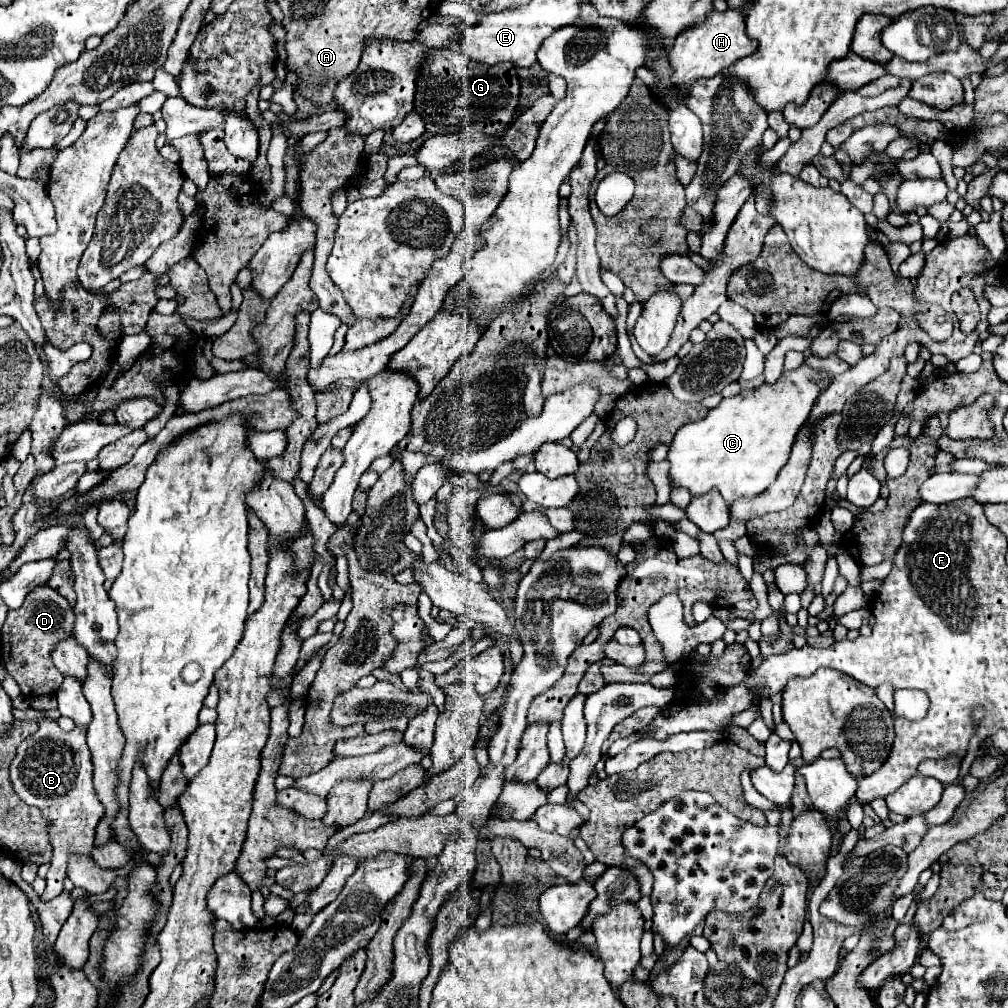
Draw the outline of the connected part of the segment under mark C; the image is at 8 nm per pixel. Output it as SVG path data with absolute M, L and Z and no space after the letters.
M802 364L792 372L782 372L774 384L762 384L750 394L742 390L732 398L722 398L704 420L686 424L676 432L668 450L672 484L688 488L692 496L702 496L716 486L728 506L738 498L758 496L788 462L798 430L826 388L828 382L820 382L820 372Z

